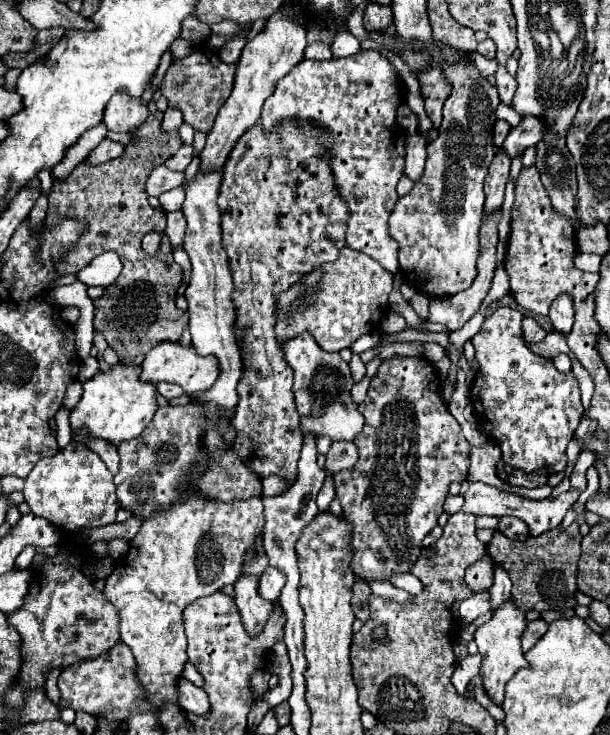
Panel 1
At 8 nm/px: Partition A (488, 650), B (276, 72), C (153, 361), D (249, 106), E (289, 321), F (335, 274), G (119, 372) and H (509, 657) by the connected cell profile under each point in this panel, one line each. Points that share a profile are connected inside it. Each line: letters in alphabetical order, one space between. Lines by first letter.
A H
B D
C
E F
G

